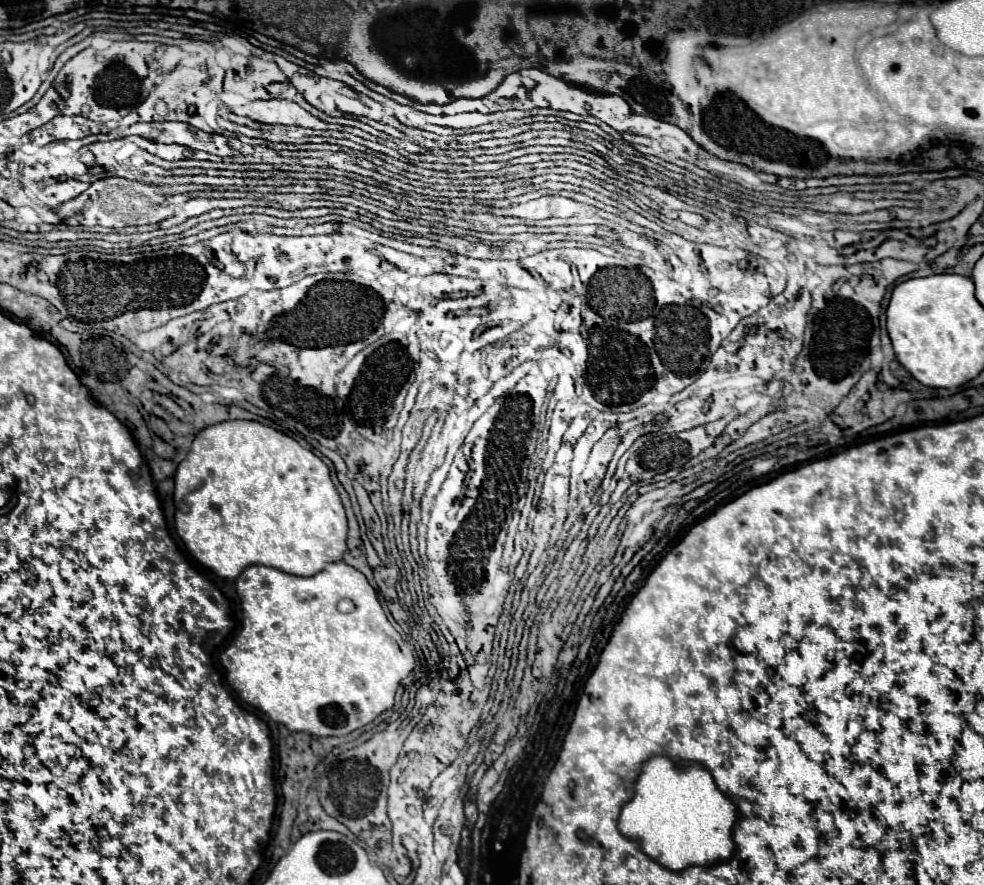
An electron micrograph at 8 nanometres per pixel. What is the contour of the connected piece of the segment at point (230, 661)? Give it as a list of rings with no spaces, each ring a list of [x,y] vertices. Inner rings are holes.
[[[334,562],[332,570],[322,570],[314,576],[308,576],[308,578],[286,574],[286,572],[270,568],[270,566],[250,566],[236,579],[236,590],[238,596],[242,596],[242,616],[244,616],[242,618],[242,630],[238,632],[234,642],[220,654],[220,664],[226,670],[226,682],[236,690],[236,694],[244,702],[256,706],[258,710],[268,714],[274,722],[284,724],[290,732],[308,732],[312,736],[346,736],[352,730],[356,730],[364,724],[370,724],[376,716],[380,716],[384,710],[390,710],[394,706],[394,694],[400,686],[400,680],[404,680],[412,672],[412,668],[416,664],[416,656],[414,656],[414,650],[402,640],[402,636],[388,622],[388,618],[386,618],[386,614],[378,602],[376,590],[368,584],[368,580],[362,572],[348,566],[346,562]],[[344,598],[350,598],[356,604],[354,612],[350,612],[350,614],[338,612],[336,604]]]

